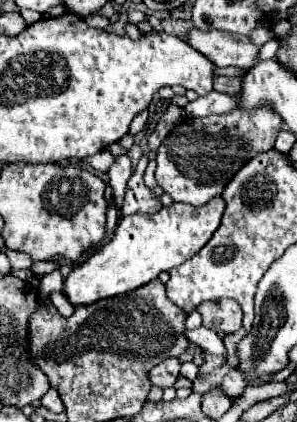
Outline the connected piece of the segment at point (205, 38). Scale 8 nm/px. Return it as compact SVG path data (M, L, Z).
M193 29L187 41L199 53L209 57L209 61L213 61L217 67L239 67L251 71L259 61L261 47L251 43L249 37L223 31Z

